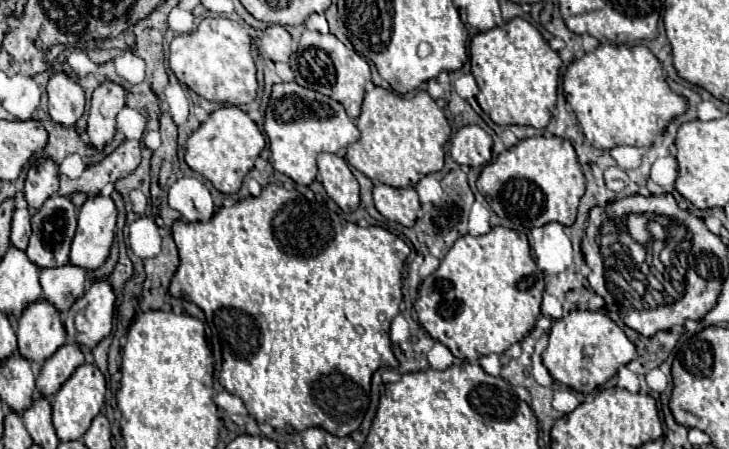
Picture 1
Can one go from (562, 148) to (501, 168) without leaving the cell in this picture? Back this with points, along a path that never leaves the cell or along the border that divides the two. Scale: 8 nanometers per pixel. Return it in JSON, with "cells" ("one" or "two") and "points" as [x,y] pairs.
{"cells":"one","points":[[502,168]]}

